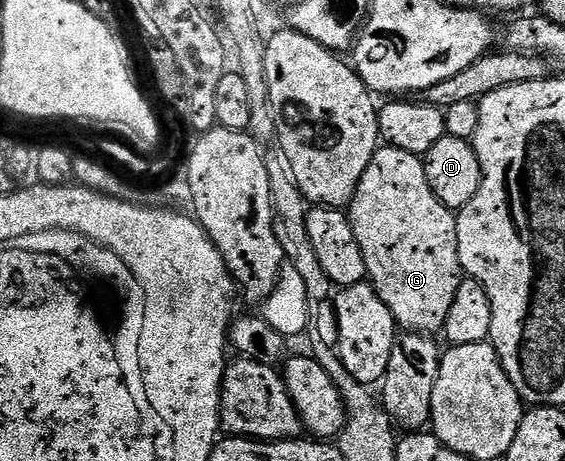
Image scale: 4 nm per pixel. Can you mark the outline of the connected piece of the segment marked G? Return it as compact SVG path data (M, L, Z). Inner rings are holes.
M379 146L372 161L368 161L368 169L364 169L364 177L360 177L354 199L348 205L348 214L352 233L356 233L356 241L360 241L360 249L364 253L369 282L380 301L388 305L395 324L403 332L441 332L446 326L448 309L452 309L452 301L456 299L456 289L460 289L464 272L458 256L455 212L449 211L438 200L436 193L432 193L425 162L412 153L404 153L404 149Z

